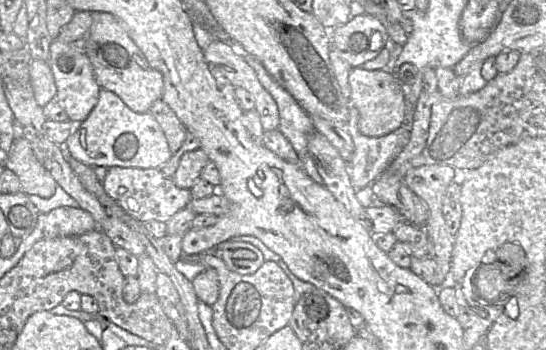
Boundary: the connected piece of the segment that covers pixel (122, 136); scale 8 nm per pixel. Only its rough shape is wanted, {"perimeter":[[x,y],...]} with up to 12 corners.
{"perimeter":[[100,89],[64,143],[91,167],[160,168],[171,157],[148,111]]}

